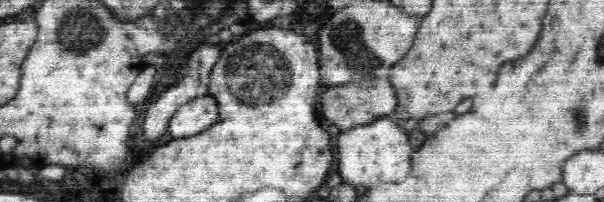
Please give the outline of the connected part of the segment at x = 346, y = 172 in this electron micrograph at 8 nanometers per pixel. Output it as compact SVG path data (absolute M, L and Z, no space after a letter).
M376 118L370 124L363 123L341 131L334 149L338 152L337 172L341 182L352 186L370 186L370 182L398 182L398 178L406 178L406 170L410 170L410 154L414 152L408 144L408 134L404 134L390 118Z

